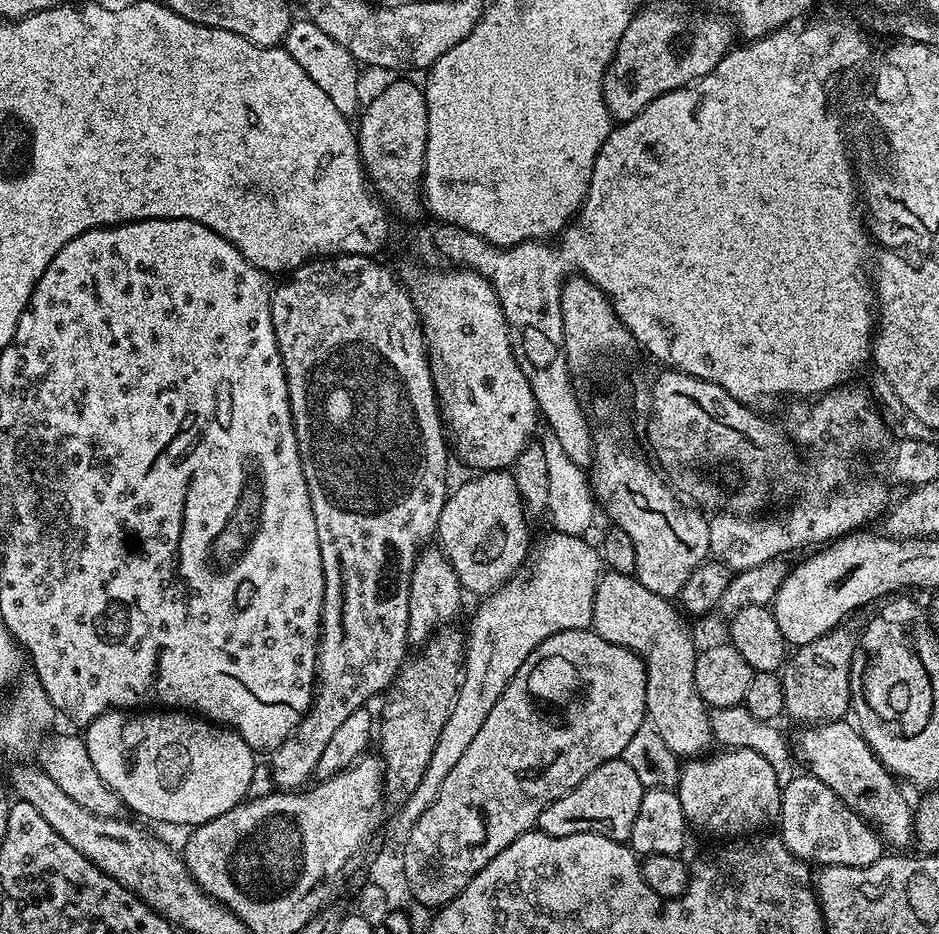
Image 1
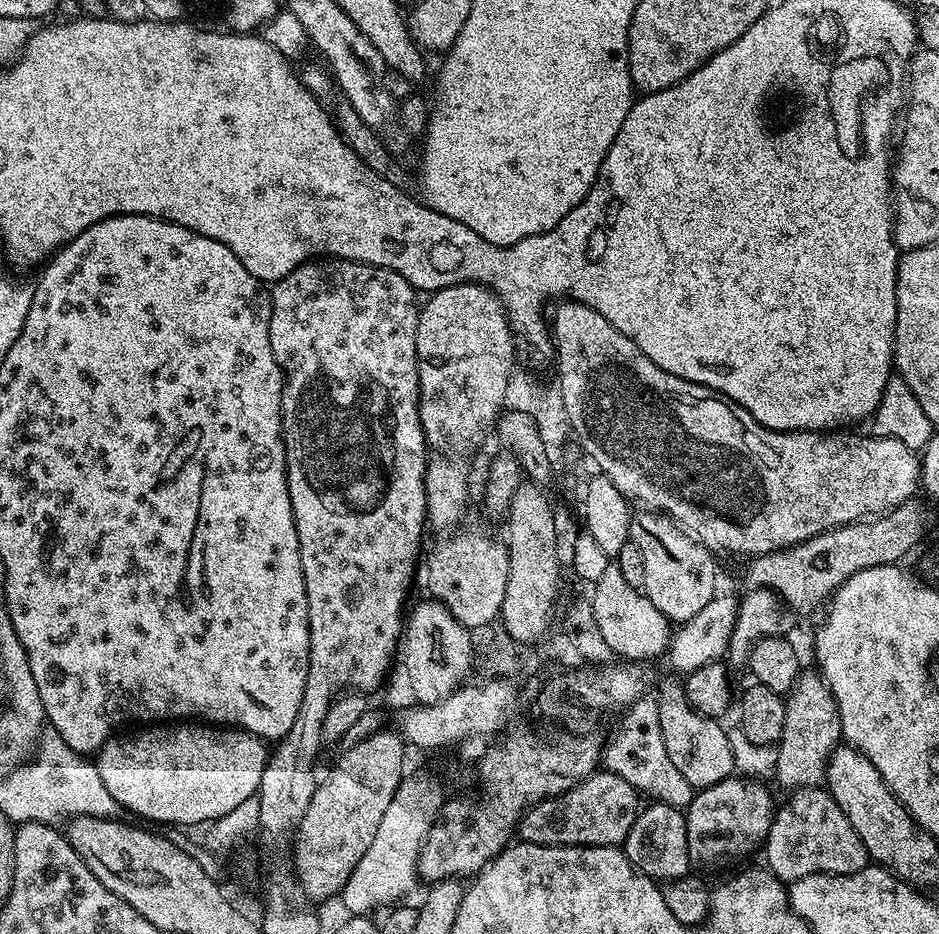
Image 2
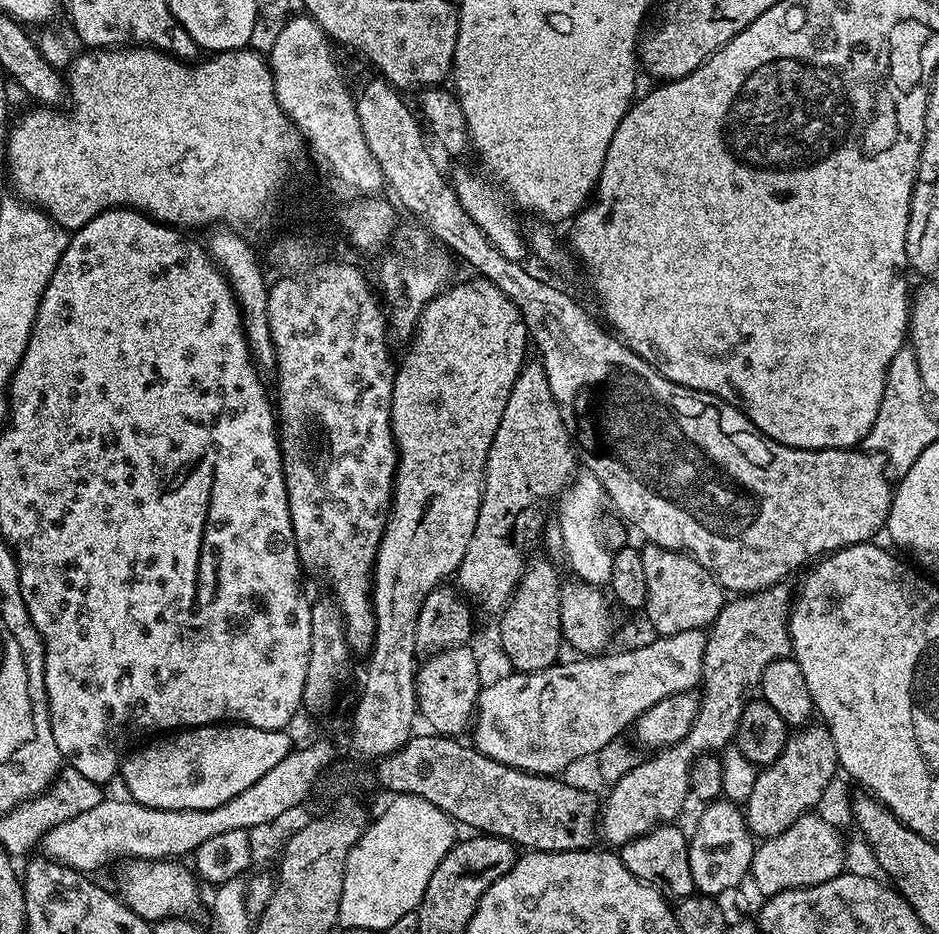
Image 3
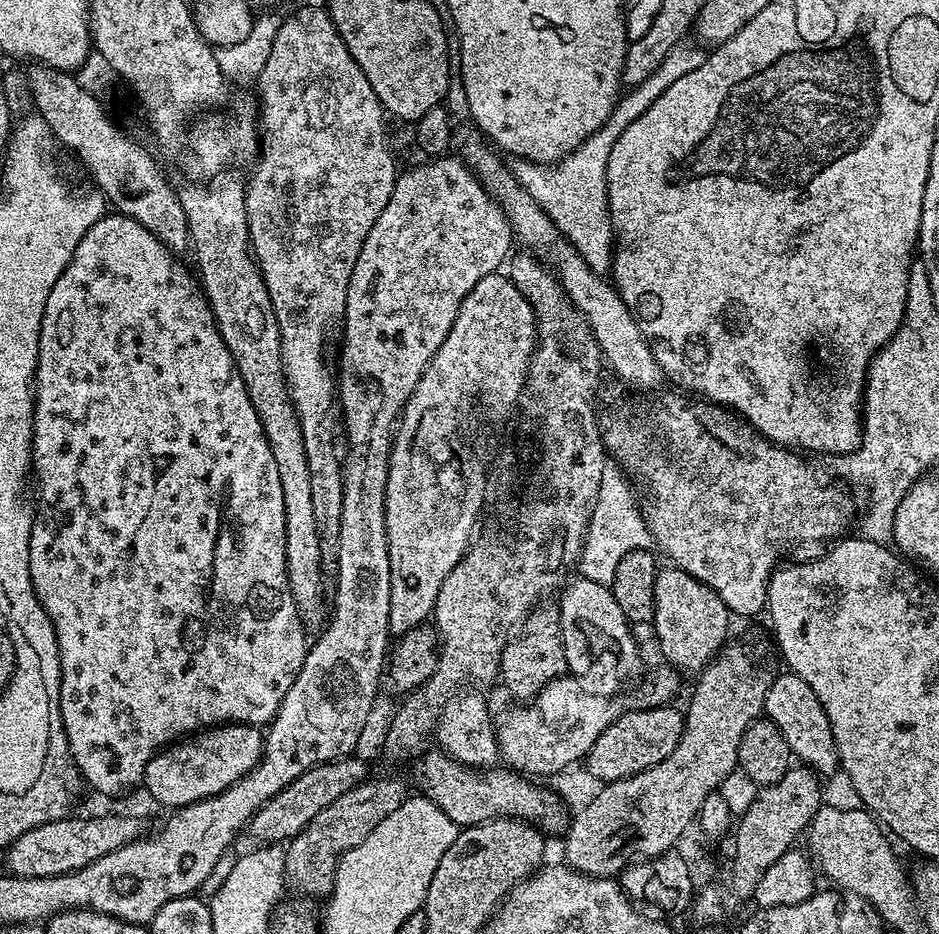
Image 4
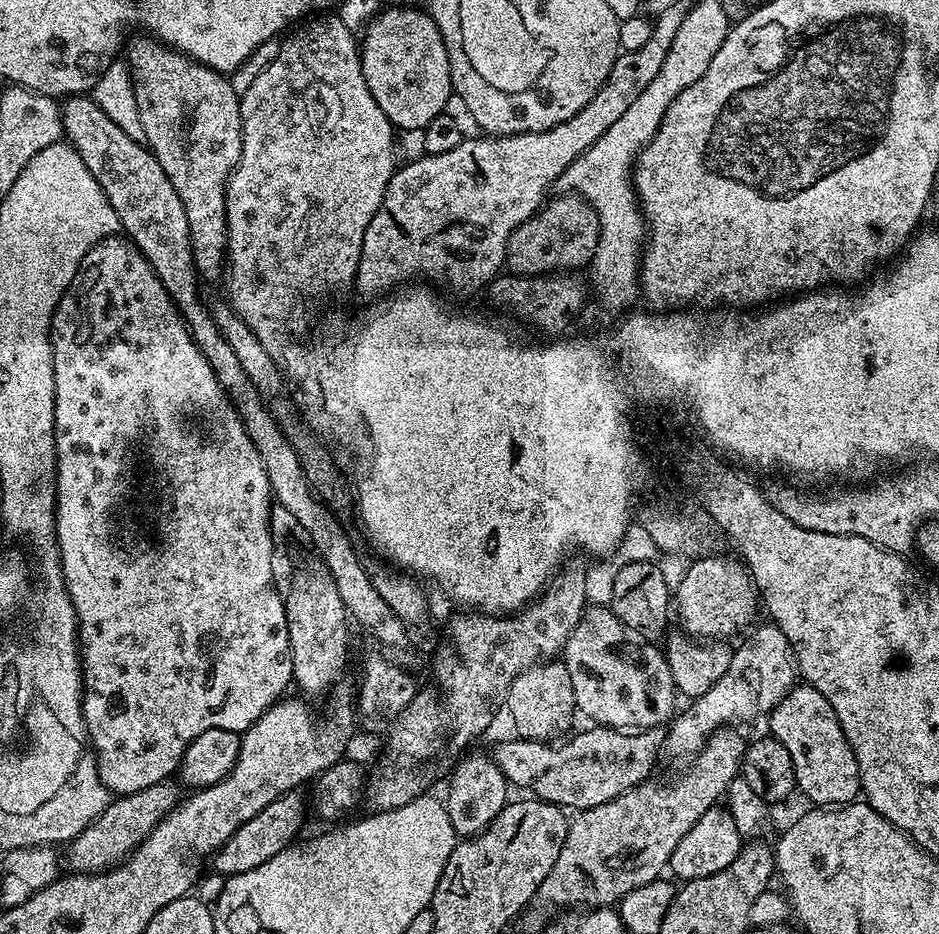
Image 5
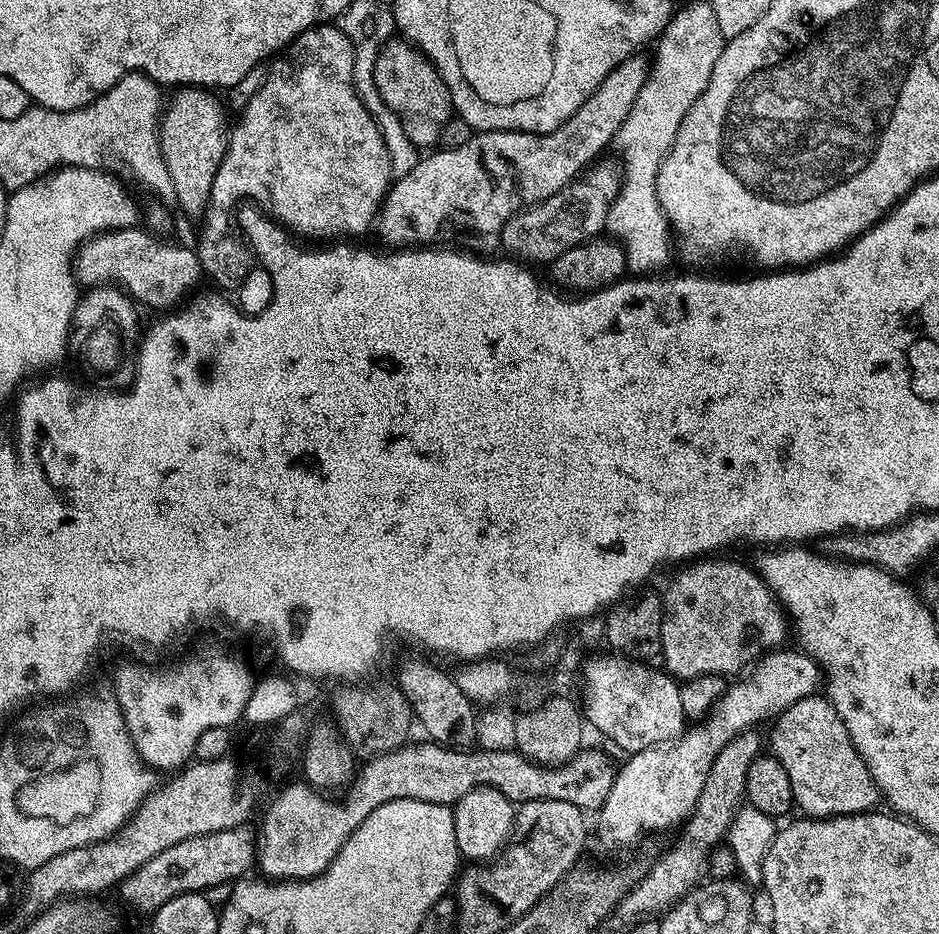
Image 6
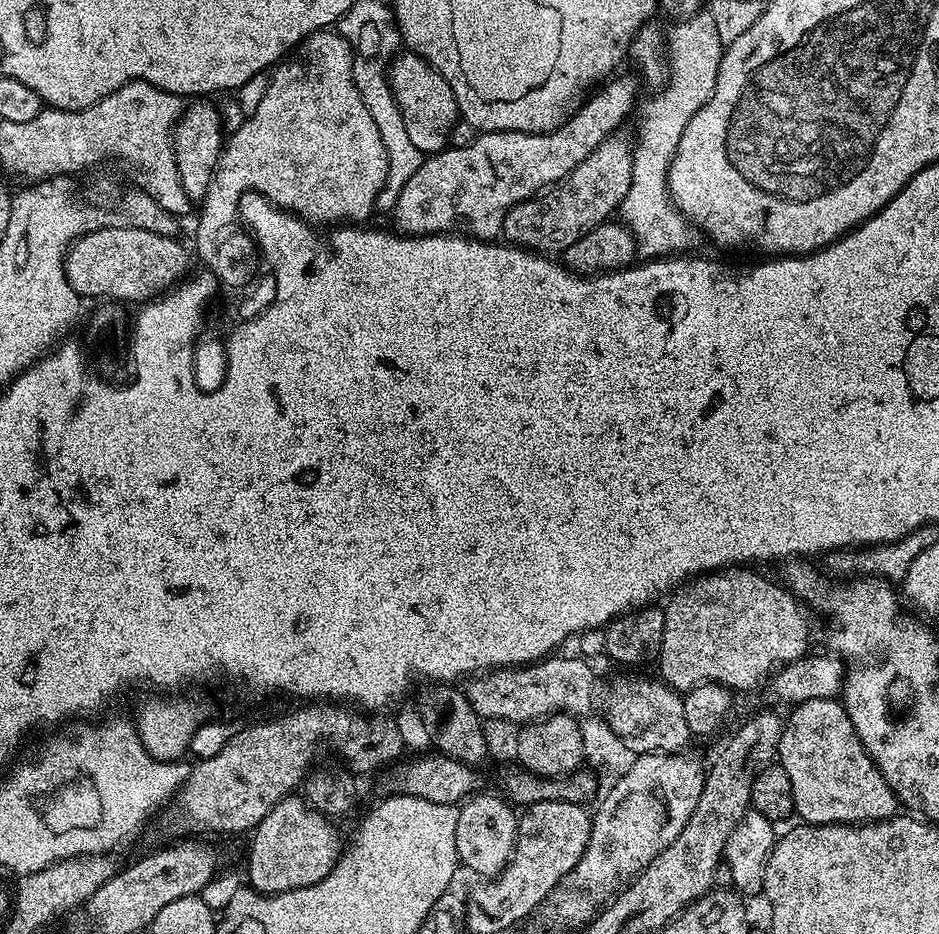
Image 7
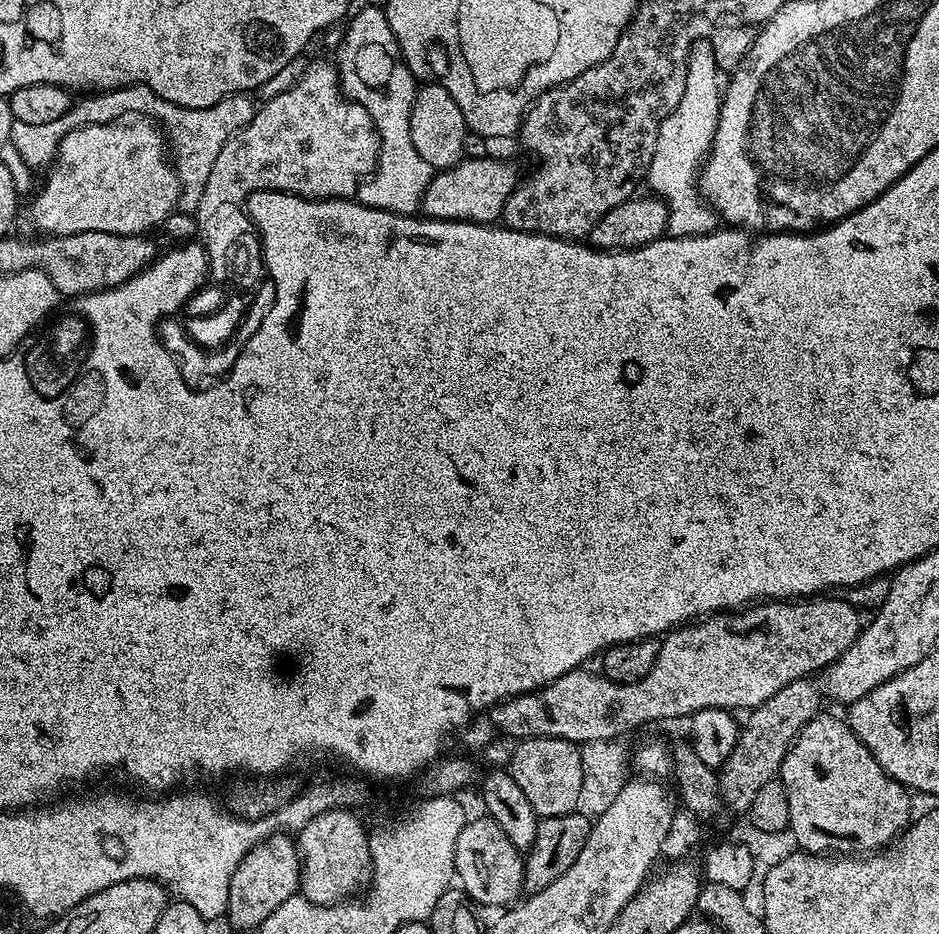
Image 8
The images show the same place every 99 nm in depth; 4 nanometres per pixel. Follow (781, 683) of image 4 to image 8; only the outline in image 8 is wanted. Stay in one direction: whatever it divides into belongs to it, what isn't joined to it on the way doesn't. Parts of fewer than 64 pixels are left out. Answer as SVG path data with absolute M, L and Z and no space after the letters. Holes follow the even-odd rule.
M817 714L788 748L778 779L790 802L790 822L799 847L813 854L871 854L888 847L913 819L909 789L888 776L870 750L852 732L847 719Z

